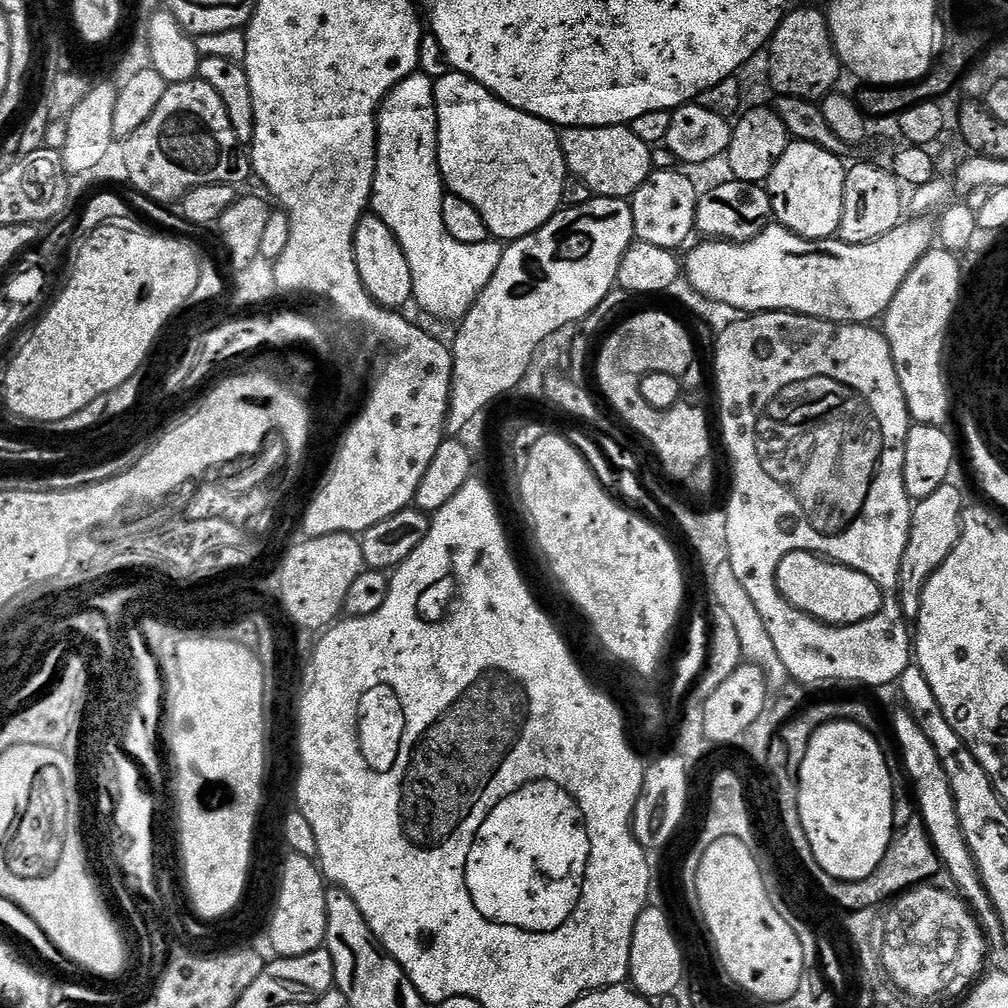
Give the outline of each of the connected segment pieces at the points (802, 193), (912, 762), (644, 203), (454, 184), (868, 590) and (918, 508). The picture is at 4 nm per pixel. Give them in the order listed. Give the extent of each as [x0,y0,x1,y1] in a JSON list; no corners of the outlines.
[[766,139,848,240],[892,708,1006,944],[630,170,698,249],[434,70,570,242],[780,552,881,621],[898,482,966,618]]

